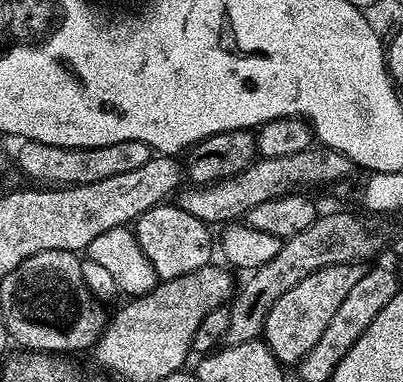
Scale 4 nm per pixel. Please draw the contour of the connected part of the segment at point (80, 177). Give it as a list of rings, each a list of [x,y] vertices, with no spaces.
[[[33,139],[21,142],[16,151],[16,163],[20,171],[36,185],[63,185],[66,187],[85,187],[94,181],[106,181],[118,173],[130,173],[138,165],[146,165],[154,154],[151,147],[142,141],[118,141],[118,145],[102,145],[94,149],[74,149],[46,145]]]

